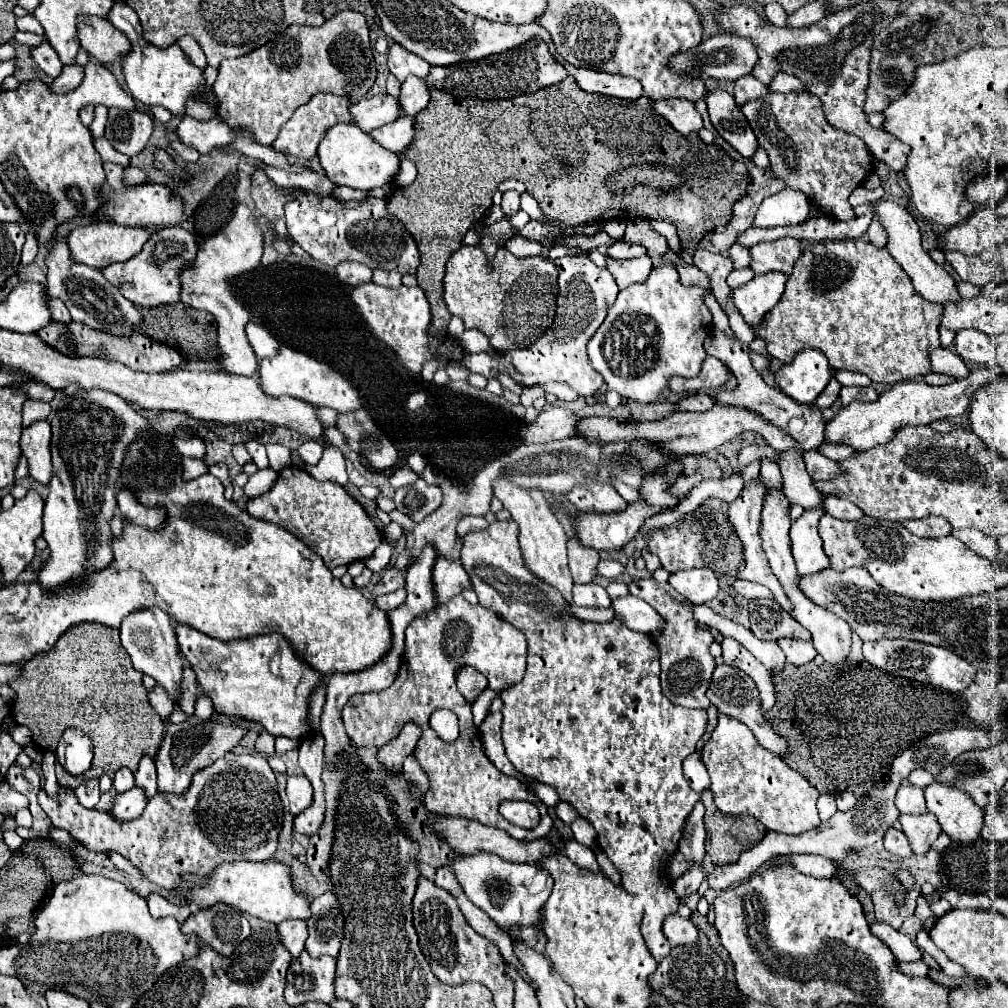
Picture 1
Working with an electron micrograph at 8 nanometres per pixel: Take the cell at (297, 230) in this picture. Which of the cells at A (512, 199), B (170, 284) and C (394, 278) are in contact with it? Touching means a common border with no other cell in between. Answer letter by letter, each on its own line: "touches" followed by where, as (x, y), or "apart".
A: apart
B: apart
C: touches (388, 270)

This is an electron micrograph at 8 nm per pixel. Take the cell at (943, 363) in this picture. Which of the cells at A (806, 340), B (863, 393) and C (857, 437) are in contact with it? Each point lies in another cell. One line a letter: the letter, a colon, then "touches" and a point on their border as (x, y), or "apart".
A: touches (929, 358)
B: apart
C: touches (964, 377)

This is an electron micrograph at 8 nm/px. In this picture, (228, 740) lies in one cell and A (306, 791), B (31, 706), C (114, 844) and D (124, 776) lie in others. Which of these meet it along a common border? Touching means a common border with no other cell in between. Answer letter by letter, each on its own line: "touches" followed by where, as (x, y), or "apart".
A: apart
B: touches (161, 742)
C: touches (193, 776)
D: apart

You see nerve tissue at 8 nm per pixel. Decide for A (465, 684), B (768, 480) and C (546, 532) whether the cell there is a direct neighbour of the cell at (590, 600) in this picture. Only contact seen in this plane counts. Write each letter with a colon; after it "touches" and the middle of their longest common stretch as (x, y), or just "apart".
A: apart
B: apart
C: touches (571, 593)

